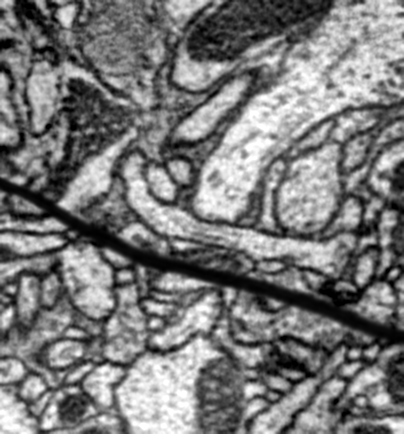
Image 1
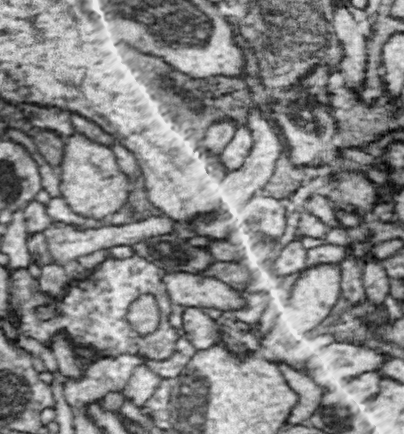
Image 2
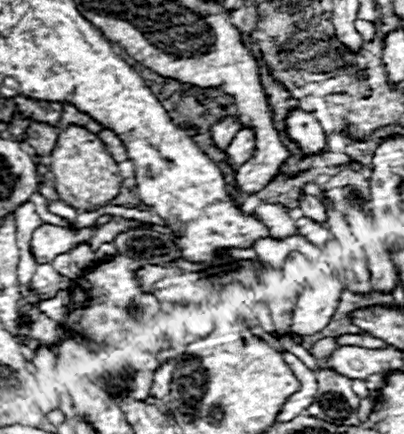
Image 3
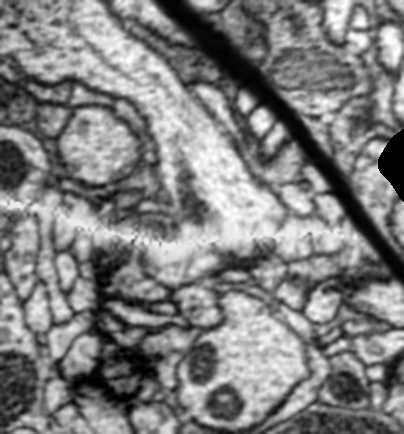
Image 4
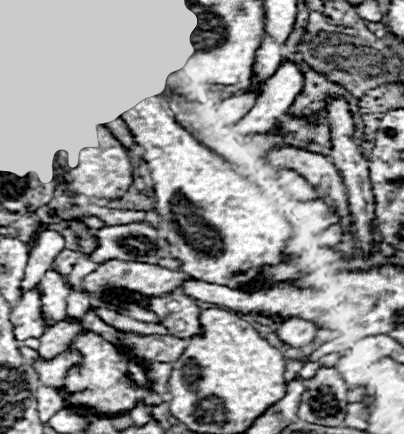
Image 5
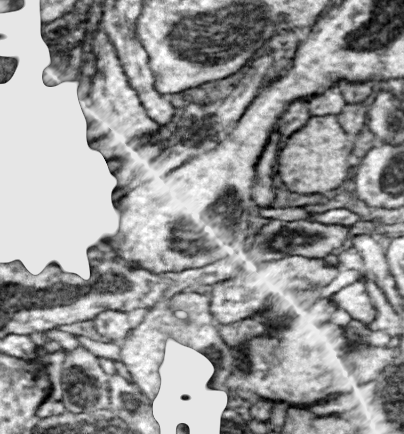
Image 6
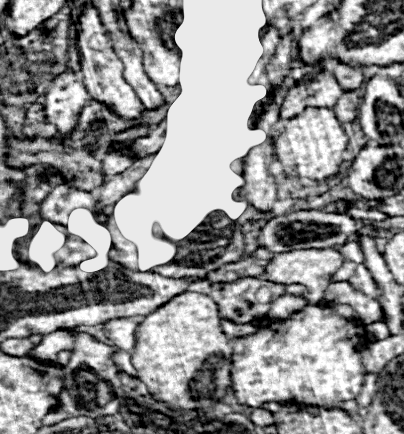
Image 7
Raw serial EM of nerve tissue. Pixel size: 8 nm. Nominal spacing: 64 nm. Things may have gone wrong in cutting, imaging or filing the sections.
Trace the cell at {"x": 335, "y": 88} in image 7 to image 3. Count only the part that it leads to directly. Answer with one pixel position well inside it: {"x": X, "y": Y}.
{"x": 72, "y": 117}

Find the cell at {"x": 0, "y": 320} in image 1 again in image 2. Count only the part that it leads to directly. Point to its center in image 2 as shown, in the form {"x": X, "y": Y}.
{"x": 394, "y": 312}

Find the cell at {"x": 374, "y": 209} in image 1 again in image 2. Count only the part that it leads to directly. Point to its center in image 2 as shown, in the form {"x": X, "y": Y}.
{"x": 36, "y": 215}

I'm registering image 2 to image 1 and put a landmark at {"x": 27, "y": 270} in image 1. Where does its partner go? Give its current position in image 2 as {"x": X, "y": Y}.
{"x": 378, "y": 281}

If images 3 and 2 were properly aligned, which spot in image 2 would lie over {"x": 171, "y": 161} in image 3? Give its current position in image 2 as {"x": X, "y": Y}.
{"x": 181, "y": 163}

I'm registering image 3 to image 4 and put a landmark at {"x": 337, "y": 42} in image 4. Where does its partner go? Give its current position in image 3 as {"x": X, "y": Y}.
{"x": 350, "y": 33}

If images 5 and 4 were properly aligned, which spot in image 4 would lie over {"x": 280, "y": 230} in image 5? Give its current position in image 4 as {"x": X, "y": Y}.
{"x": 282, "y": 210}

